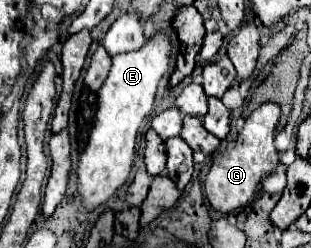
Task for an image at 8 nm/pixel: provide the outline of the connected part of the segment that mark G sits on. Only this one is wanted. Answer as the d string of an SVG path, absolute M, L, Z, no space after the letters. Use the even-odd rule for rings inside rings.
M264 103L258 109L252 111L252 115L246 119L244 123L244 131L242 135L238 135L238 147L234 147L232 151L224 153L208 171L206 175L206 197L210 201L210 205L220 211L220 213L230 213L238 207L244 207L258 183L276 169L278 165L278 151L274 147L274 133L276 133L276 125L280 119L280 107L276 103Z

